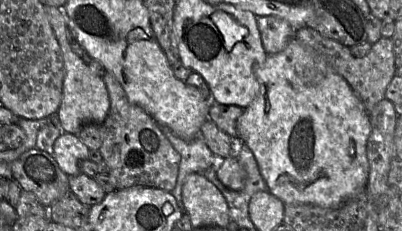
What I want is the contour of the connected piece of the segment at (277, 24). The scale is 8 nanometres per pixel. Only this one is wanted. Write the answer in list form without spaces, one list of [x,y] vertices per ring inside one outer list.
[[[258,16],[257,26],[262,45],[268,55],[283,51],[294,38],[294,28],[286,20],[276,16]]]

